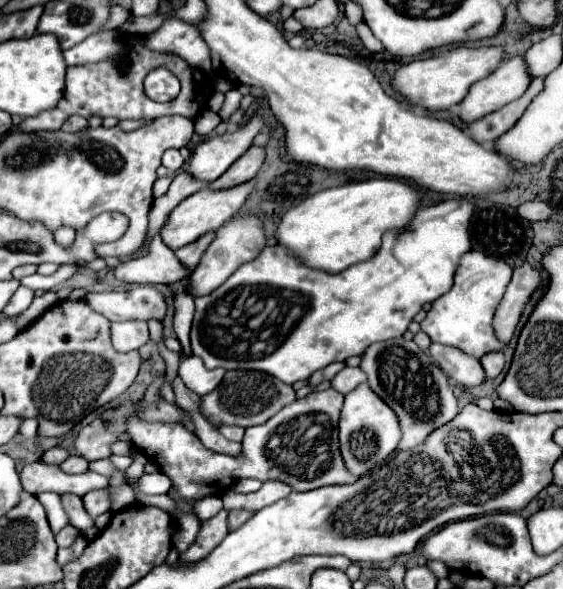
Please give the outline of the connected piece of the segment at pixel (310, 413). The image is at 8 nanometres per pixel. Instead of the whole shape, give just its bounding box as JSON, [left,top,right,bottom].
[127,388,357,511]

